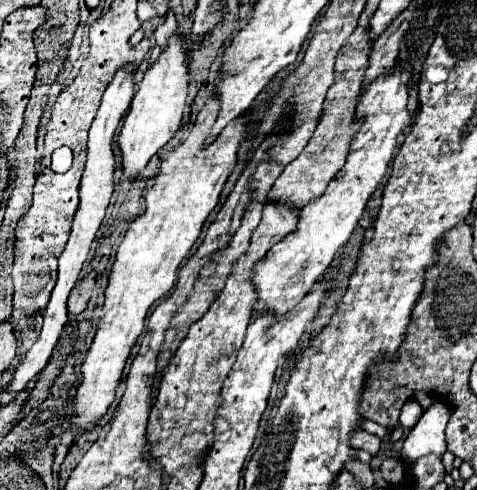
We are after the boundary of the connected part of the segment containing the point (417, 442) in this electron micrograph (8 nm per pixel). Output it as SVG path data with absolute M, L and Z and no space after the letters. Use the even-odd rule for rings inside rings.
M435 401L403 441L401 449L403 461L413 463L415 459L429 453L443 455L447 451L445 443L447 421L449 421L449 407L441 401Z

